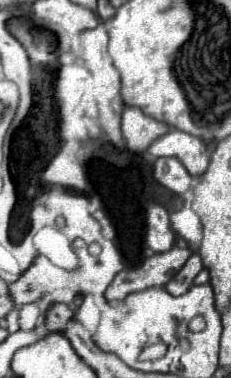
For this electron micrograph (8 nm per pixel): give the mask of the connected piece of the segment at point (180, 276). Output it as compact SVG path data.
M193 253L189 257L189 261L185 263L185 267L165 285L165 289L171 293L171 295L183 295L187 293L187 289L193 285L193 279L199 275L199 271L203 269L203 261L197 253Z

